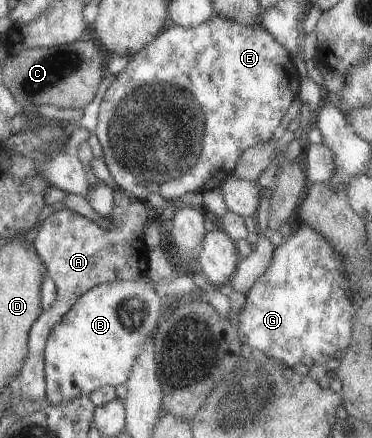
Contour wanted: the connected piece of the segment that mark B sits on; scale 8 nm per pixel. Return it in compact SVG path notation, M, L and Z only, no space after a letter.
M146 274L135 281L119 279L109 281L83 293L54 326L44 348L46 397L51 405L67 403L77 399L77 396L89 397L89 393L99 387L125 384L145 337L155 330L167 303L155 293L153 283Z

